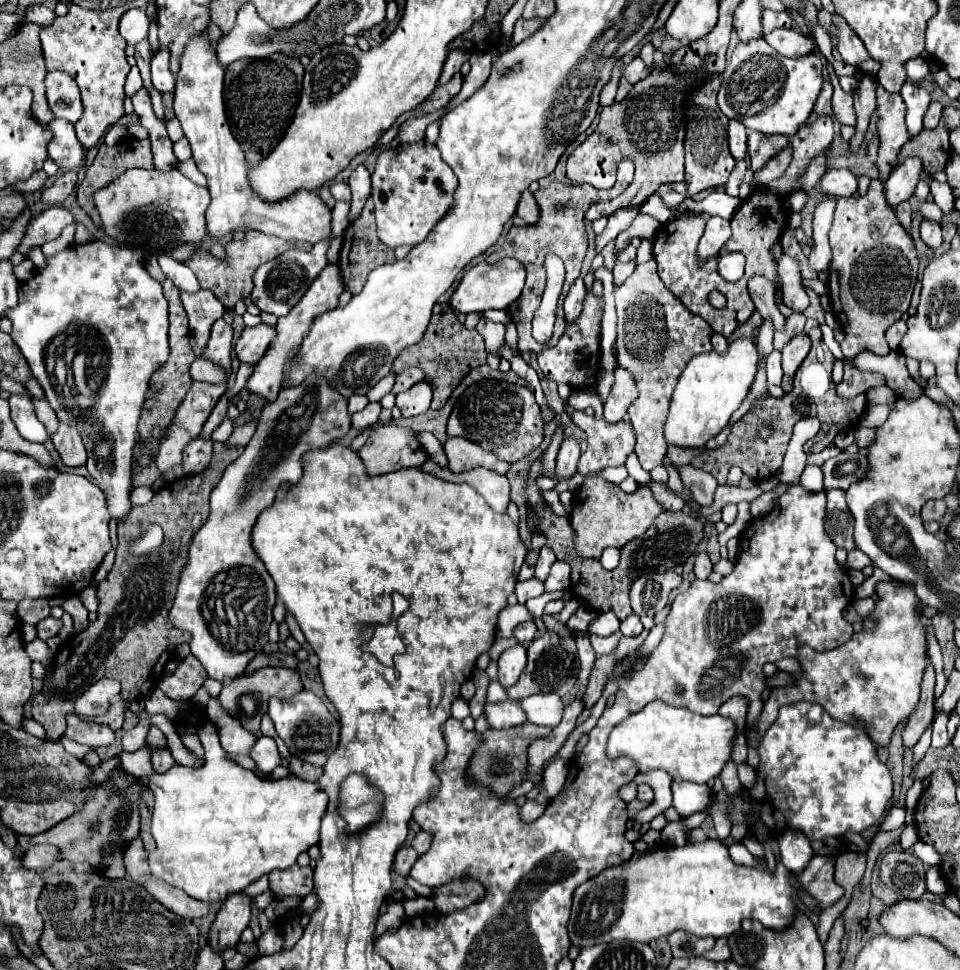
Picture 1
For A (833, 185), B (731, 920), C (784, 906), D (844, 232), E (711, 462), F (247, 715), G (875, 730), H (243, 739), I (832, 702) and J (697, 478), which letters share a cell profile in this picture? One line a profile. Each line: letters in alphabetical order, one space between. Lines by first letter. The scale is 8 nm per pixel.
A
B C
D
E
F
G I
H
J

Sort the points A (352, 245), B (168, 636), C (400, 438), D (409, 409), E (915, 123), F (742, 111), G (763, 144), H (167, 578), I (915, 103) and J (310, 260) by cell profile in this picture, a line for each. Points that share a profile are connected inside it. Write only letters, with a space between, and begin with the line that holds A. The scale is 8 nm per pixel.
A
B H
C
D
E I
F
G
J

